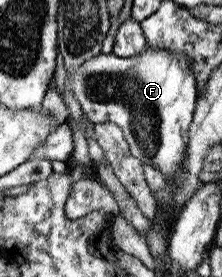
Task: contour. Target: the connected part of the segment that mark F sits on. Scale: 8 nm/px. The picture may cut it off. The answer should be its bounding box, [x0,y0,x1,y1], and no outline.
[65,48,197,185]

